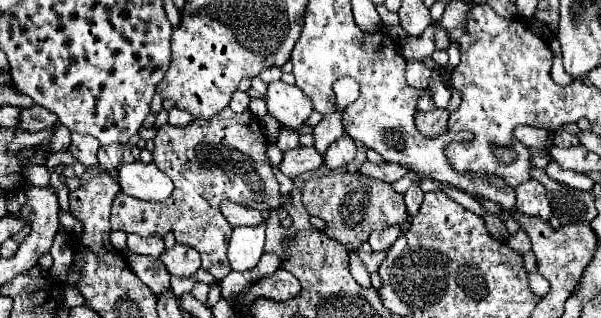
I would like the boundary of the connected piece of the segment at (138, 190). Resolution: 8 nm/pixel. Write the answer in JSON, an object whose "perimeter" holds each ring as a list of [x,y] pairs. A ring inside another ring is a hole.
{"perimeter":[[[142,160],[120,164],[118,182],[124,194],[152,202],[164,202],[174,190],[172,180],[164,172],[160,172],[154,162],[144,164]]]}

